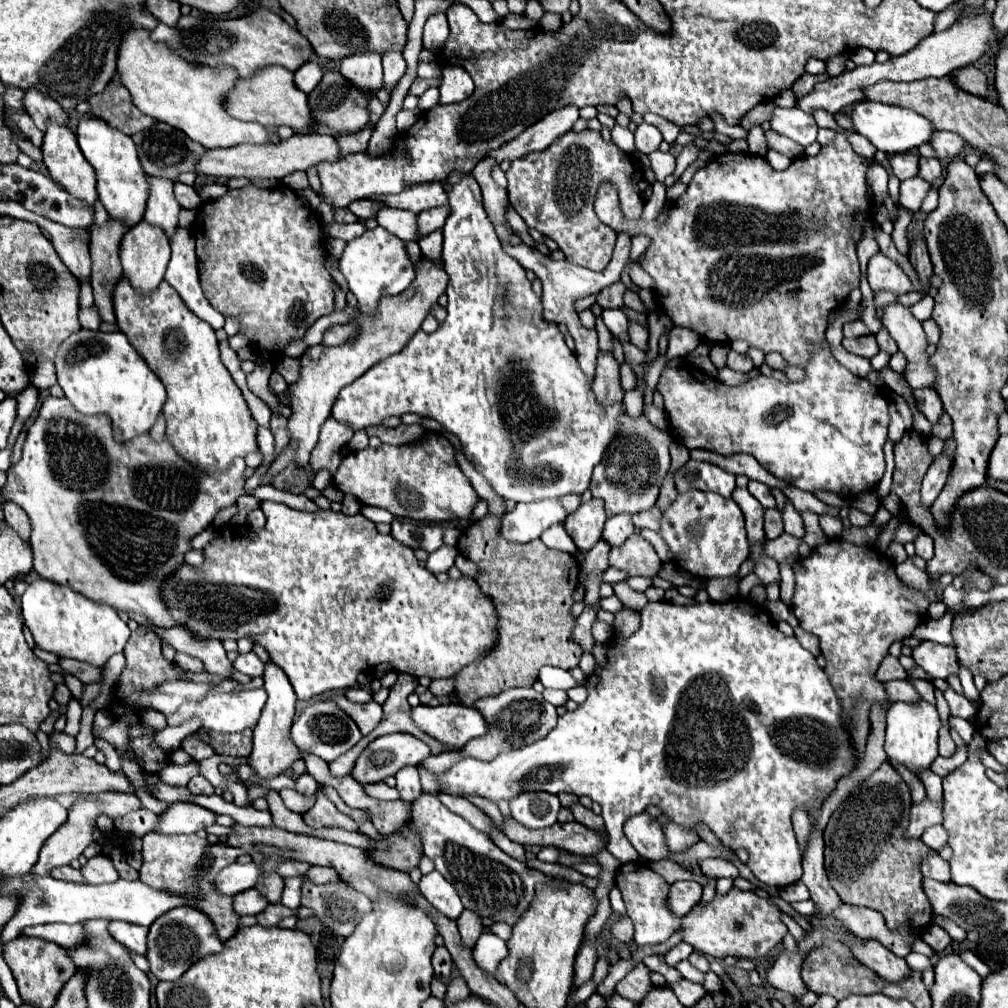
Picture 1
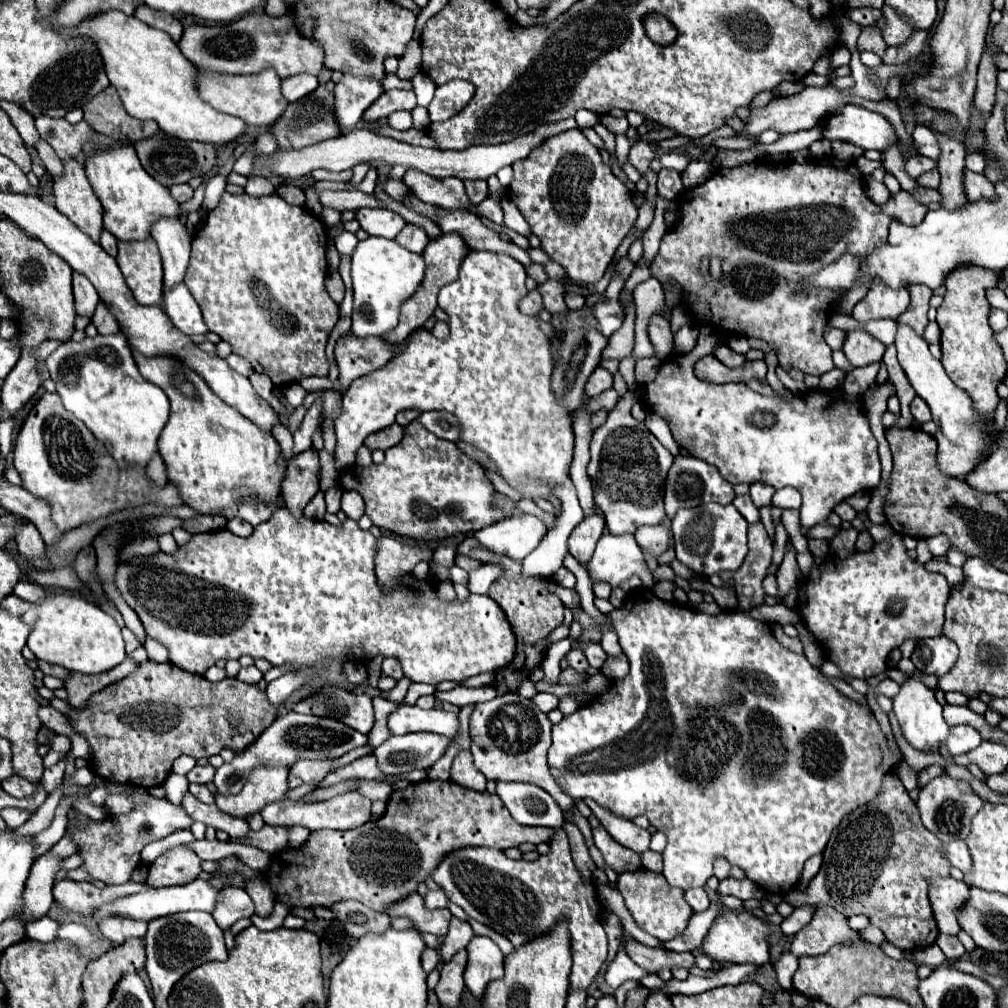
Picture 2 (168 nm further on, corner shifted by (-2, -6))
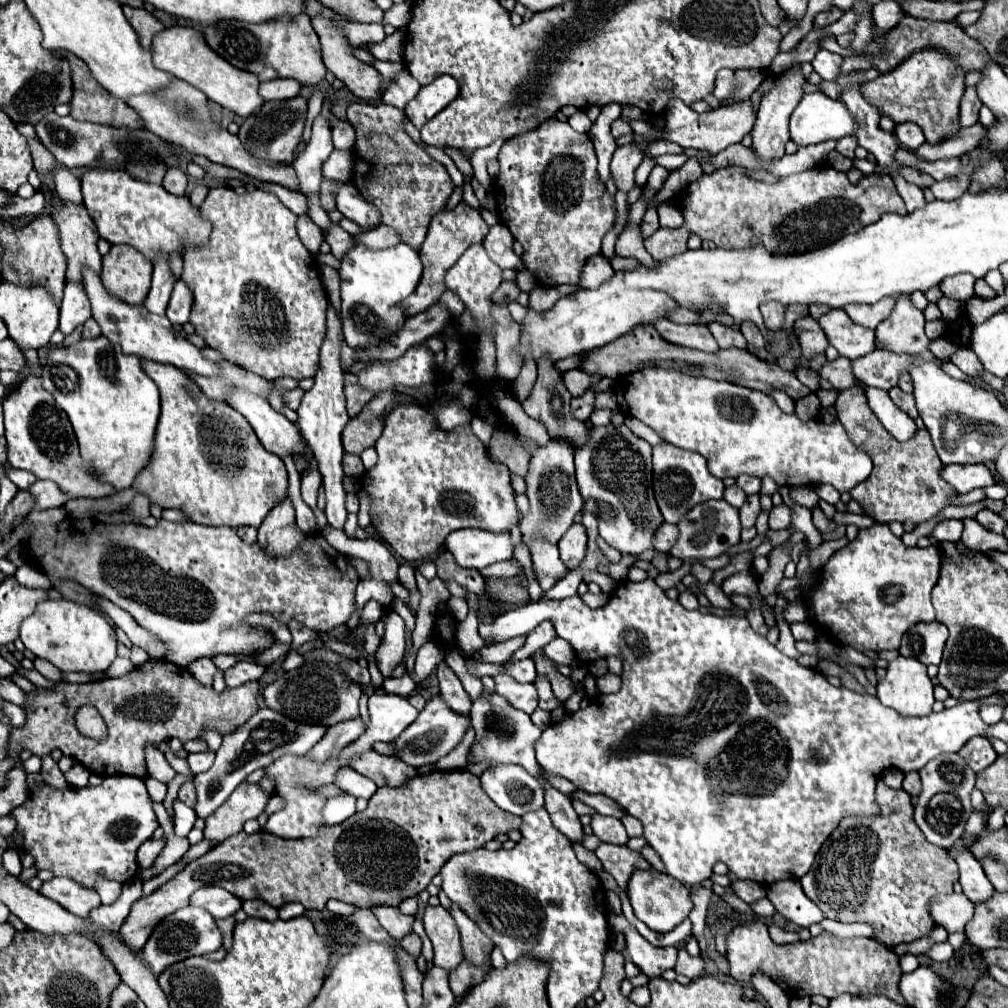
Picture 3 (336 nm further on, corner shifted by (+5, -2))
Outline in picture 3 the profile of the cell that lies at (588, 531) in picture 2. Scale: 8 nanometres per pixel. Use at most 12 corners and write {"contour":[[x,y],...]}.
{"contour":[[572,524],[558,542],[560,560],[568,570],[586,556],[586,530]]}

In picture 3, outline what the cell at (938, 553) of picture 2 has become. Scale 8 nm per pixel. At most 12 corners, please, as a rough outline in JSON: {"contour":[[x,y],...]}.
{"contour":[[944,520],[932,532],[934,542],[956,542],[962,520]]}

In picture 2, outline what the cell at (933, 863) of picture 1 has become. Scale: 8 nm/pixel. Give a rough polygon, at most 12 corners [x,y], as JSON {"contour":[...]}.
{"contour":[[951,876],[931,878],[929,900],[943,934],[961,930],[953,910],[969,886]]}

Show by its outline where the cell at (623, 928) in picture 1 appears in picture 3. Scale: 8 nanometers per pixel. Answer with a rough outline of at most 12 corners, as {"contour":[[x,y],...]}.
{"contour":[[622,916],[612,928],[626,936],[628,958],[656,978],[674,968],[678,950],[644,940]]}

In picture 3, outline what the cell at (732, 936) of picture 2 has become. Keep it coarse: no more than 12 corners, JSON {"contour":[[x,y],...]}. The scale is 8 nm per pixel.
{"contour":[[762,920],[728,936],[730,976],[764,972],[788,998],[882,994],[898,956],[874,938],[776,946]]}

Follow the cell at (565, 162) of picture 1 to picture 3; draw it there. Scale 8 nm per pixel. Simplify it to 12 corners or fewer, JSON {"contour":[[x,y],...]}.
{"contour":[[548,118],[498,152],[498,216],[542,286],[614,226],[588,134]]}

